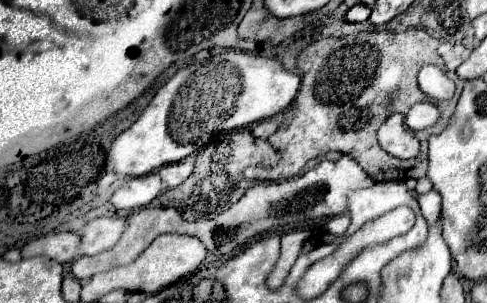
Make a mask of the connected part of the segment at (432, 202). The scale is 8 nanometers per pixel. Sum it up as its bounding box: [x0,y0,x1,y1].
[418,191,440,223]

